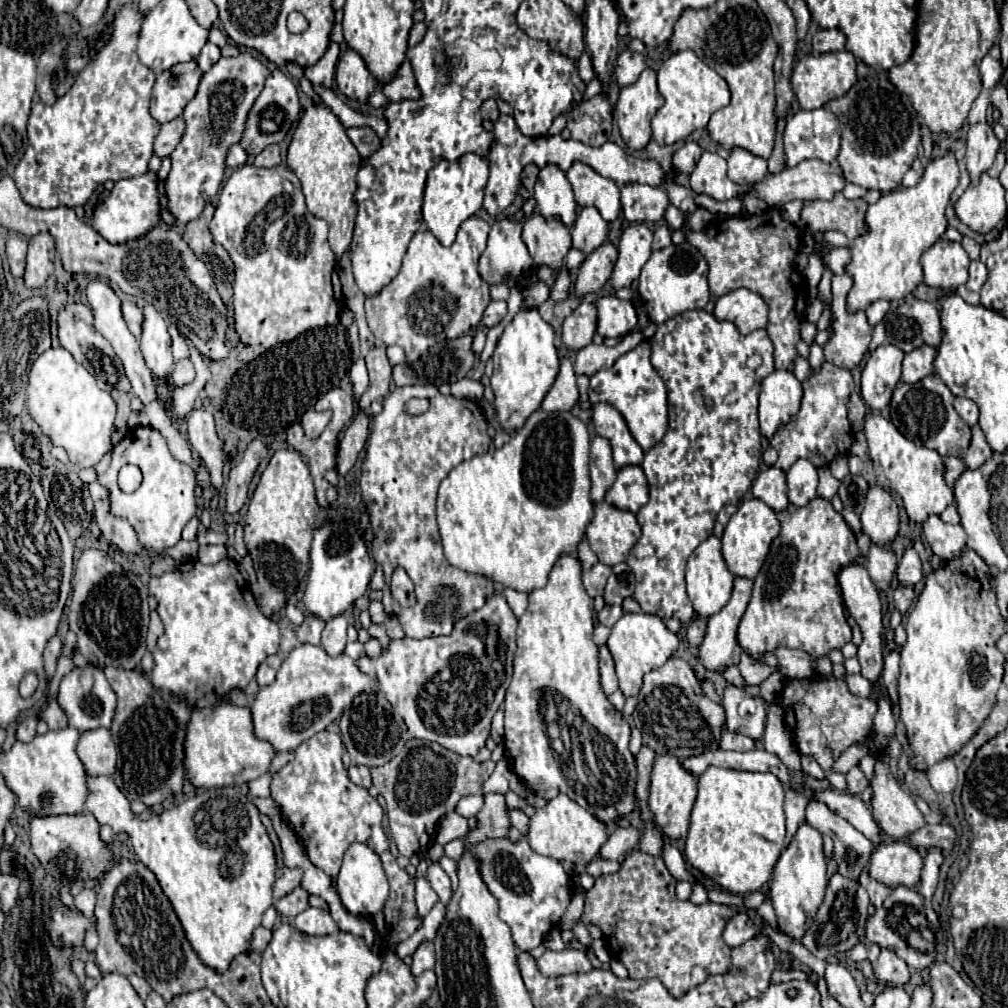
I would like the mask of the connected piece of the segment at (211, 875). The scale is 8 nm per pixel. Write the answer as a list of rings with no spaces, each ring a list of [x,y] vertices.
[[[88,776],[88,790],[90,796],[86,800],[86,810],[94,814],[98,824],[106,824],[114,832],[126,832],[130,836],[136,858],[156,874],[162,892],[168,896],[186,932],[186,940],[190,940],[190,946],[194,948],[202,964],[214,968],[214,972],[226,972],[230,960],[250,948],[254,928],[260,926],[264,910],[272,906],[276,856],[266,828],[260,822],[258,808],[238,788],[214,788],[196,794],[180,806],[164,810],[156,818],[140,820],[132,812],[130,800],[122,796],[120,788],[114,784],[112,778]]]

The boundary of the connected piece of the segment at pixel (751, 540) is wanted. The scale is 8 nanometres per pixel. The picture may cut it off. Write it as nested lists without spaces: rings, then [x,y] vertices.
[[[758,498],[744,500],[738,506],[736,514],[732,514],[732,518],[728,520],[722,536],[722,556],[730,572],[736,576],[754,578],[762,568],[762,562],[766,560],[766,554],[770,550],[770,544],[778,536],[778,532],[780,532],[780,522],[776,518],[776,512],[768,504],[764,504]]]

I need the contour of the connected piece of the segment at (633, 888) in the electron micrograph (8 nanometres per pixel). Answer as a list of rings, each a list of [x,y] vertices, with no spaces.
[[[634,850],[622,862],[620,872],[596,878],[594,888],[586,892],[582,922],[596,924],[602,930],[608,950],[612,952],[614,958],[622,960],[622,964],[630,972],[630,978],[634,980],[658,978],[674,998],[682,998],[686,992],[690,992],[690,988],[696,988],[698,984],[706,982],[708,976],[730,972],[732,950],[722,940],[722,930],[726,926],[726,920],[730,920],[730,916],[734,916],[736,910],[732,906],[712,904],[712,902],[700,906],[692,904],[690,900],[682,902],[676,898],[674,888],[676,888],[676,880],[670,876],[662,858]]]

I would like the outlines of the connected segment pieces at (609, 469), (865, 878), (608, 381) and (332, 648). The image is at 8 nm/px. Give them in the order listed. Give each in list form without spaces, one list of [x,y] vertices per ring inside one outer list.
[[[596,436],[592,440],[592,448],[590,448],[590,480],[592,480],[592,490],[590,490],[592,502],[600,502],[604,498],[606,490],[616,480],[616,468],[614,468],[614,462],[612,462],[610,440],[606,440],[602,436]]]
[[[866,868],[862,870],[862,874],[860,874],[860,880],[858,880],[858,882],[866,888],[866,892],[868,892],[868,896],[870,896],[870,902],[872,902],[874,906],[880,906],[880,904],[884,902],[884,898],[892,892],[892,888],[890,888],[890,886],[886,886],[886,884],[882,884],[882,882],[874,880],[874,878],[866,872]]]
[[[642,340],[634,350],[622,354],[612,368],[600,370],[590,378],[588,390],[590,402],[608,402],[612,404],[626,420],[634,440],[648,452],[656,442],[662,440],[668,428],[668,402],[666,402],[666,386],[654,366],[650,364],[650,344]]]
[[[336,616],[330,618],[326,622],[326,628],[322,632],[322,648],[330,654],[330,656],[338,656],[344,652],[346,646],[346,618],[344,616]]]

